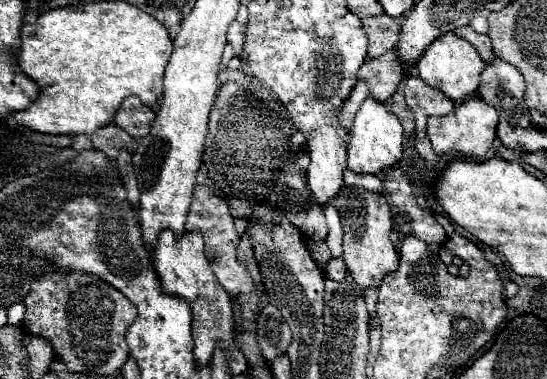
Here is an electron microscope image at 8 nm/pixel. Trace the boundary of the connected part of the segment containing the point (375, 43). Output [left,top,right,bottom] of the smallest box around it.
[361,16,403,58]

